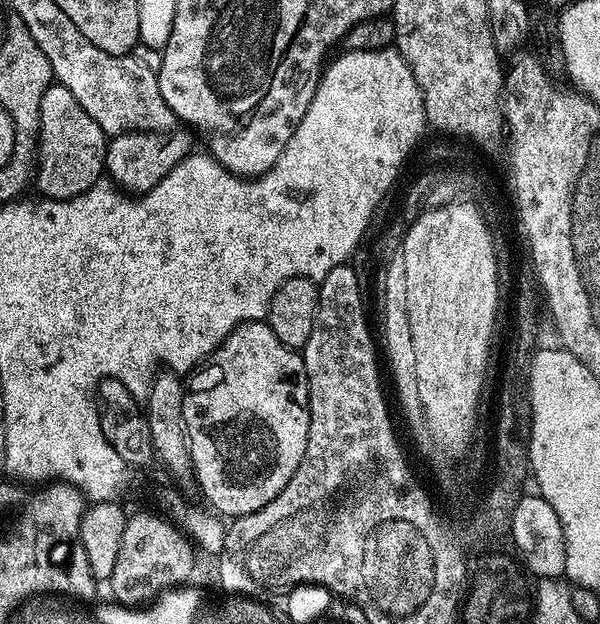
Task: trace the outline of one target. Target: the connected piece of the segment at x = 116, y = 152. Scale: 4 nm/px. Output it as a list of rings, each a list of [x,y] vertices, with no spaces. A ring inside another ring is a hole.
[[[181,130],[166,133],[158,132],[124,132],[121,136],[109,139],[108,149],[104,155],[106,176],[117,189],[128,194],[143,194],[158,186],[158,182],[178,162],[182,162],[193,151],[192,140]]]

